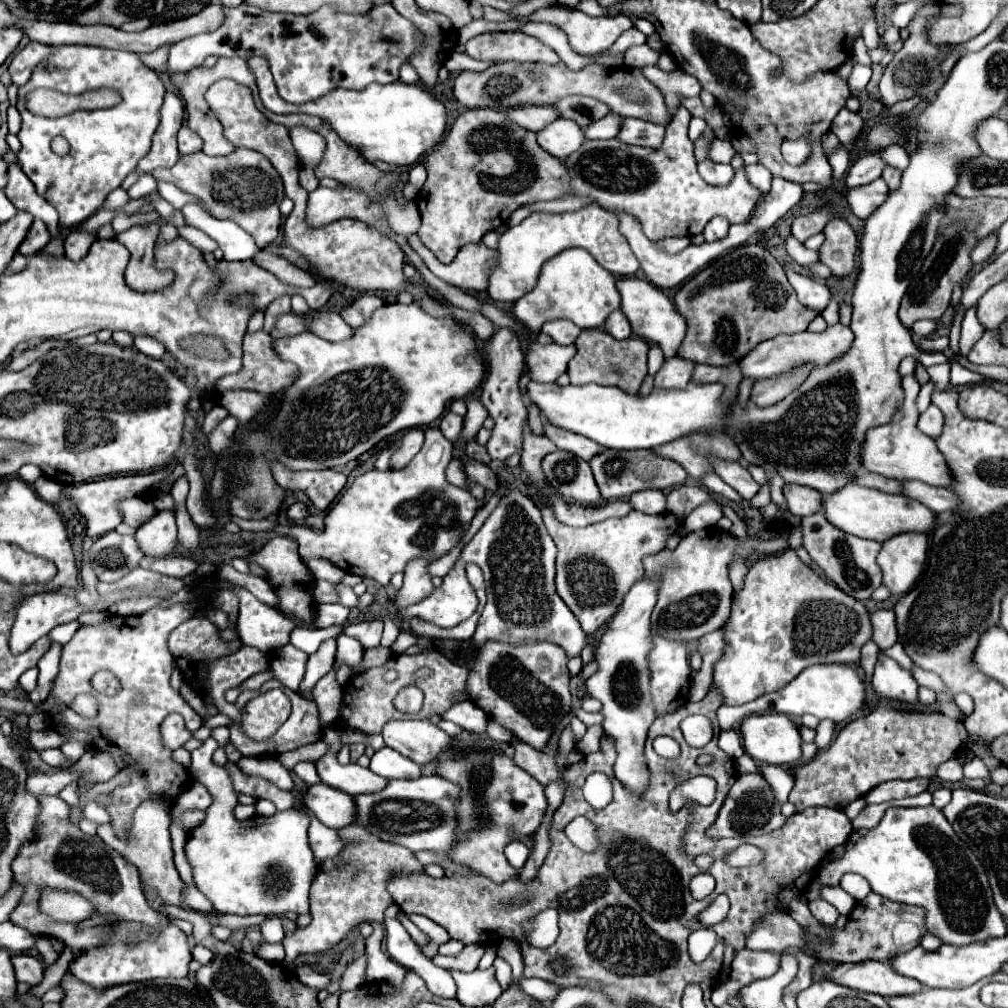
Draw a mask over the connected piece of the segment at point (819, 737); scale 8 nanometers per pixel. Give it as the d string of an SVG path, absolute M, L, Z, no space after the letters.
M820 721L820 725L816 727L816 739L814 739L814 743L820 747L820 749L826 749L828 745L830 745L830 741L832 741L832 737L834 737L834 723L832 721Z

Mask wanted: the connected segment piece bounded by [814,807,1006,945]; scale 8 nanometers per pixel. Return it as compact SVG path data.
M890 807L878 827L852 831L844 855L820 869L814 881L836 887L844 873L862 875L882 897L924 907L928 931L944 943L968 945L1006 935L982 863L936 807Z

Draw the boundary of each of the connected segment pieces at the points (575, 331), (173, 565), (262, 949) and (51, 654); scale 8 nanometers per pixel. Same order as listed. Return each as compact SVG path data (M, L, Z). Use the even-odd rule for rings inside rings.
M564 319L544 323L544 327L542 327L542 333L550 335L552 341L558 345L572 345L576 341L576 337L580 335L580 331L582 331L580 327L574 327L574 323L566 323Z
M148 557L144 563L140 563L140 567L162 573L162 575L170 575L170 577L186 577L196 571L198 563L190 557L166 557L166 559Z
M262 941L262 943L258 943L258 945L256 945L254 955L262 957L262 959L266 959L266 961L278 961L278 963L280 963L280 961L284 959L284 947L282 947L282 943L272 945L272 943Z
M50 646L48 653L38 661L40 679L38 679L38 687L36 687L36 691L28 695L30 701L34 701L34 703L42 703L42 701L48 697L48 693L50 693L50 689L52 689L52 683L54 683L54 679L56 679L56 675L58 675L61 655L59 653L60 652L58 651L51 651Z

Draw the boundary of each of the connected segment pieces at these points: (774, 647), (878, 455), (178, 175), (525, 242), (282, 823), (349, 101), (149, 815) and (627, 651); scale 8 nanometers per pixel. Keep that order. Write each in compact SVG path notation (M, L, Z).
M792 549L776 555L762 555L752 563L744 587L734 595L732 611L722 631L726 647L714 665L712 687L722 695L726 705L742 705L764 693L778 691L802 669L816 663L858 663L860 647L872 638L873 633L869 612L863 603L834 587L812 567L804 565Z
M908 375L902 379L902 389L904 389L904 401L900 403L892 419L886 425L878 425L866 431L866 437L860 445L860 465L872 473L888 475L890 479L898 479L898 481L916 479L928 485L948 487L952 483L952 477L944 463L942 453L938 451L932 439L926 439L926 435L922 435L916 429L916 421L918 421L916 397L920 391L920 383L914 379L914 375Z
M236 149L226 157L210 157L200 151L194 155L180 157L180 161L174 167L154 171L152 175L156 179L174 183L184 193L198 197L212 217L230 219L238 223L244 231L248 231L254 237L258 249L264 249L278 237L282 219L278 207L286 197L284 185L272 163L258 151Z
M592 203L572 213L532 213L520 225L510 227L500 235L494 265L488 269L488 295L494 301L520 299L536 285L542 263L568 247L584 247L606 271L616 277L630 277L640 269L626 237L618 229L618 217L612 211Z
M210 737L192 751L190 771L194 771L196 779L202 781L213 798L212 805L206 809L204 823L188 833L188 843L184 847L196 887L218 913L306 913L308 891L316 871L316 863L306 839L310 825L308 813L304 809L286 809L274 813L272 817L252 817L248 821L238 821L232 813L238 805L238 793L232 787L230 771L212 763L212 753L216 749L218 743Z
M254 57L248 59L250 69L254 71L260 99L266 109L278 115L290 115L290 113L306 113L324 119L324 123L330 125L338 137L352 145L354 149L362 151L362 155L374 163L374 161L386 161L392 165L414 165L426 151L430 151L444 135L446 129L446 109L444 105L424 87L418 85L406 85L406 83L388 83L388 85L370 85L362 91L332 91L326 97L306 103L306 105L292 105L286 103L272 81L272 73L268 69L266 59Z
M146 799L142 801L134 815L132 815L132 829L128 833L128 837L118 837L114 833L114 827L112 825L100 825L98 827L98 837L102 837L102 841L116 849L128 863L136 865L138 871L140 871L140 877L152 885L160 897L170 903L170 905L182 905L180 901L180 891L182 891L182 879L174 867L174 861L172 861L172 843L170 843L170 833L168 833L168 827L170 827L170 815L168 815L168 805L160 799Z
M642 577L628 591L620 611L610 619L606 633L600 639L596 663L600 663L598 673L594 673L586 683L584 691L590 697L602 701L604 731L614 737L618 759L614 763L614 777L622 781L632 791L644 791L648 783L648 771L644 765L642 745L646 741L646 731L656 719L654 703L650 697L650 669L648 655L652 651L652 633L650 633L650 613L656 605L656 593L660 589L660 577Z

